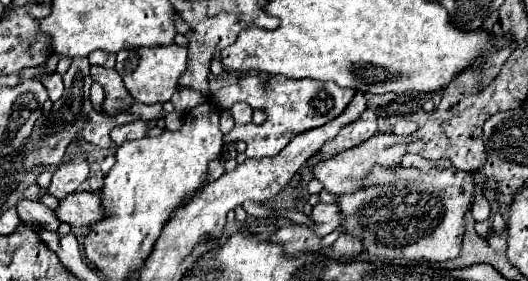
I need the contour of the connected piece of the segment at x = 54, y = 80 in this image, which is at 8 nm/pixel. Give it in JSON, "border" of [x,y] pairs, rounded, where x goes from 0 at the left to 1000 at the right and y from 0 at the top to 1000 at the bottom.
{"border":[[[98,260],[95,274],[80,281],[80,295],[83,295],[87,324],[91,324],[95,359],[110,359],[110,352],[117,345],[117,317],[121,317],[121,302],[117,302],[117,267],[114,267],[114,260]]]}

